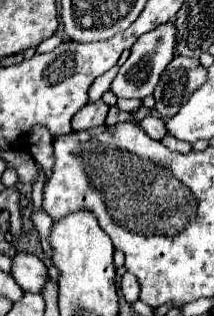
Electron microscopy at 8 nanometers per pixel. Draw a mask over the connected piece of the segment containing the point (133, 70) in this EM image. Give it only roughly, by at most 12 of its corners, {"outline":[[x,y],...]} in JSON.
{"outline":[[173,21],[141,35],[113,79],[117,97],[151,95],[175,57]]}

